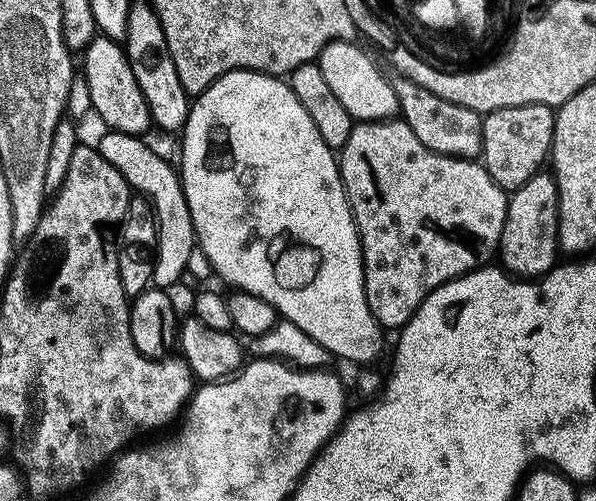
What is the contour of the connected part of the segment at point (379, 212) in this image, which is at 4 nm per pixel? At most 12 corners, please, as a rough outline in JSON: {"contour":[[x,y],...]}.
{"contour":[[402,120],[339,155],[370,312],[399,331],[497,257],[509,195]]}

